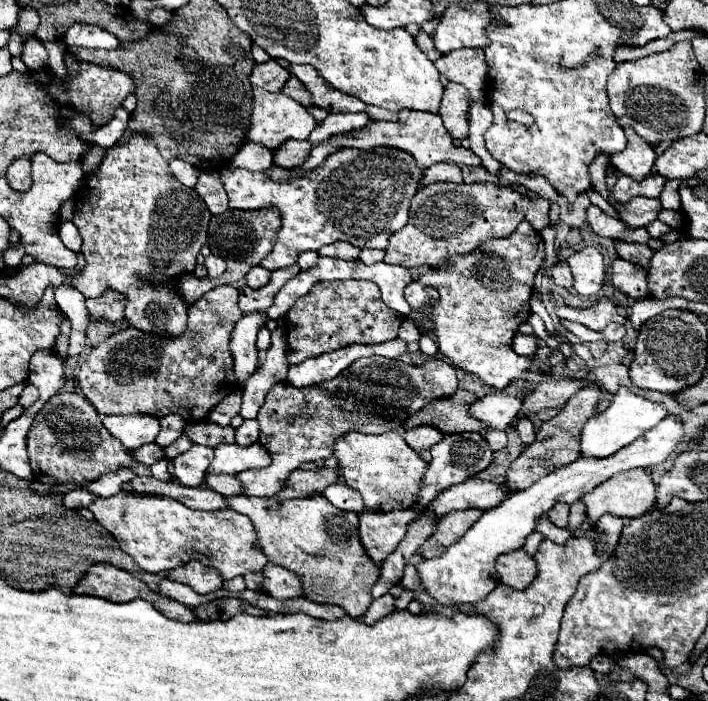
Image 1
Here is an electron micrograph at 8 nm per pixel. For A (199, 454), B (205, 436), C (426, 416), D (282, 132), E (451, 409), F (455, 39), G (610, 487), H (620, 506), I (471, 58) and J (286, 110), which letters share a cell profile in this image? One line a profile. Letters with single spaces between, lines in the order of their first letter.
A
B
C E
D J
F
G H
I

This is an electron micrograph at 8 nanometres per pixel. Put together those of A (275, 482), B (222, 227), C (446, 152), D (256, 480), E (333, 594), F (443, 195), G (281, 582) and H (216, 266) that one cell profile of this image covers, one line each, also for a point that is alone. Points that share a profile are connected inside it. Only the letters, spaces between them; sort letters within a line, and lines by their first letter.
A D
B
C
E
F
G
H

